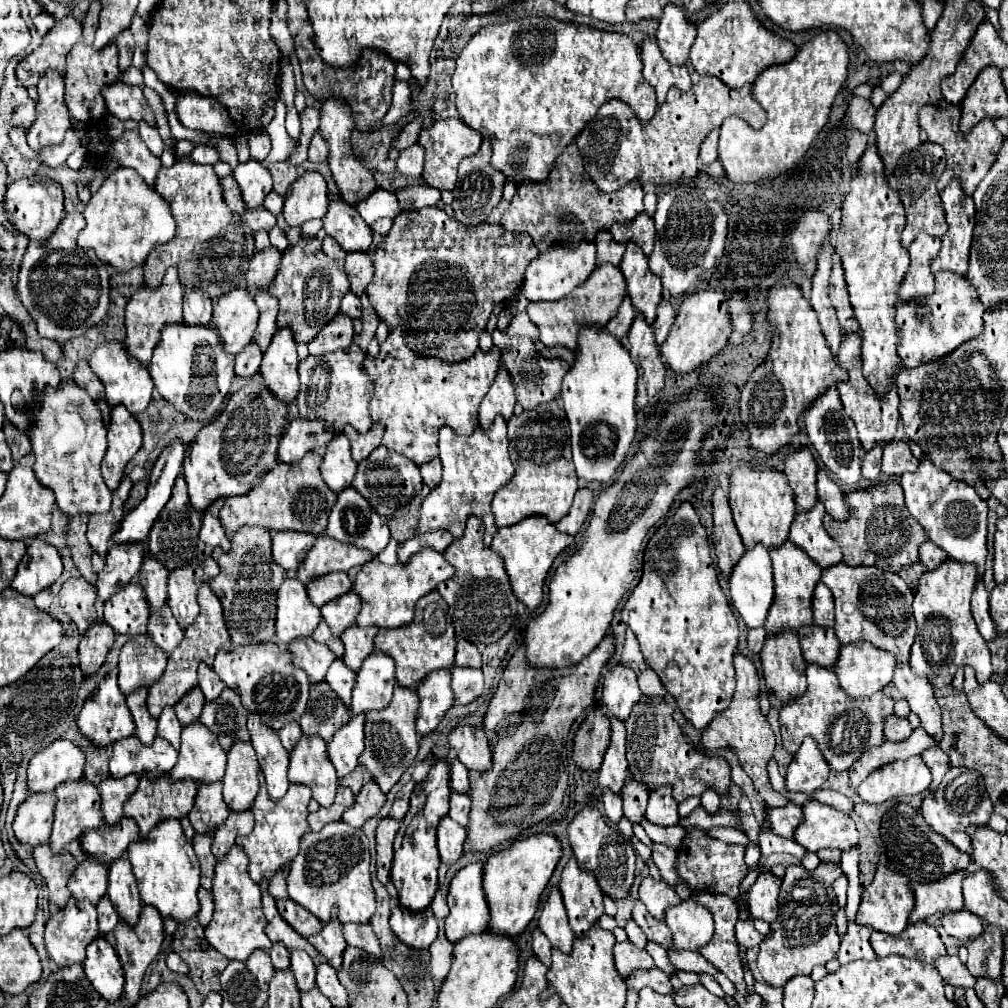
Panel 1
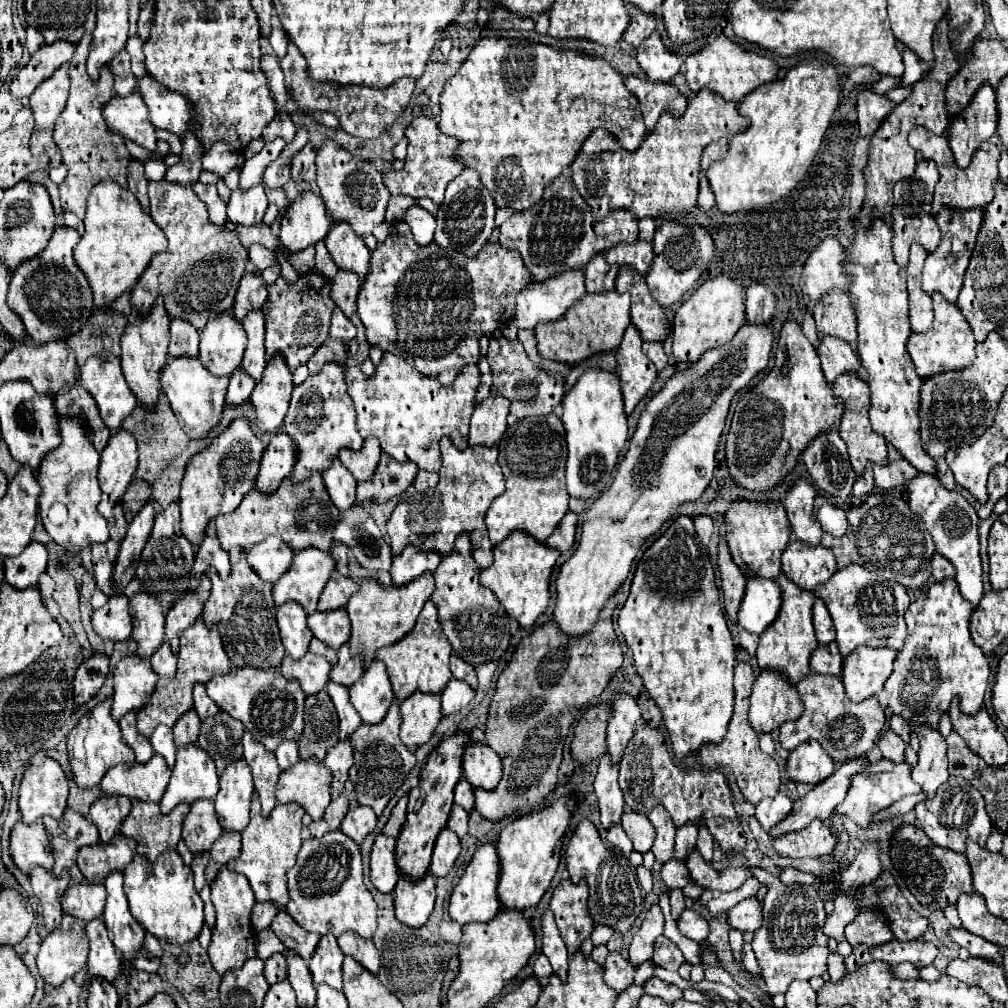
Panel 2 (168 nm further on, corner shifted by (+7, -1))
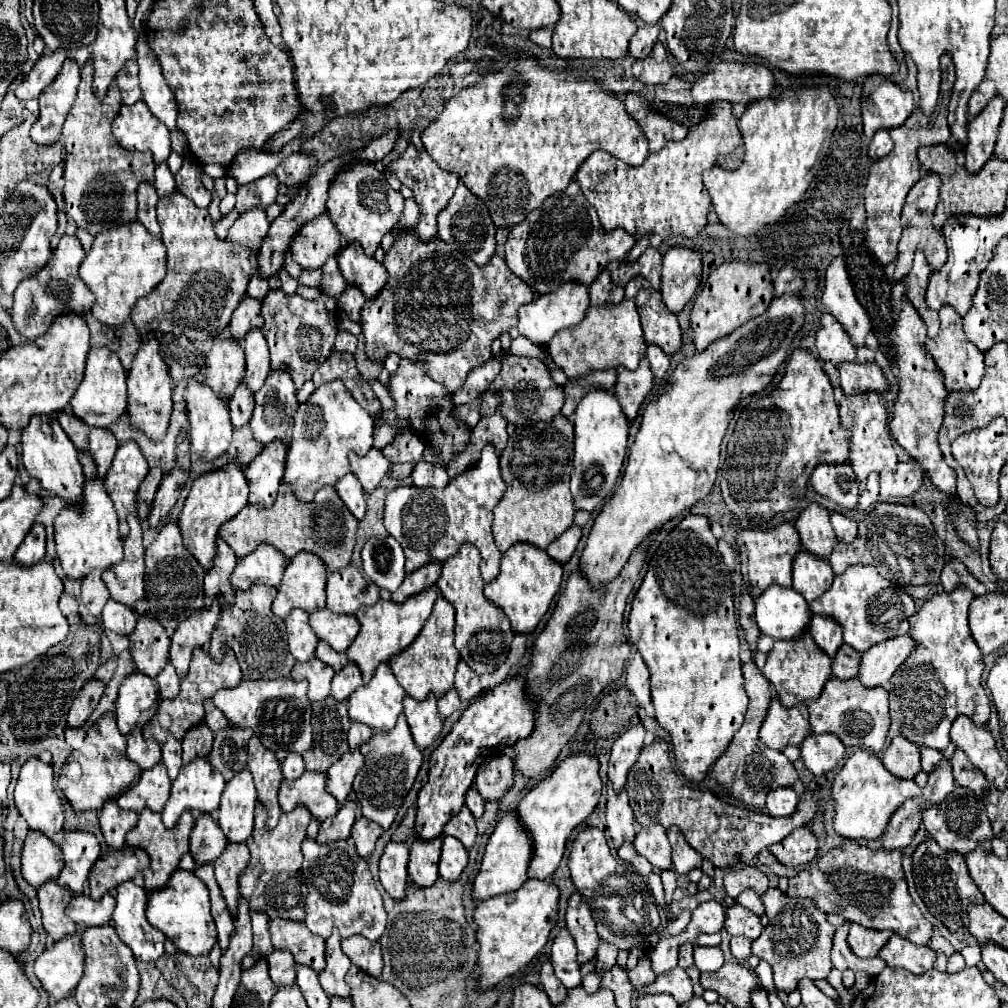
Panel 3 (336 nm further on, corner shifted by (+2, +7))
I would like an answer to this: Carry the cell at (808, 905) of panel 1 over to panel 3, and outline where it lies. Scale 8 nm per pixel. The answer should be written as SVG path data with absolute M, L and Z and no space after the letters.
M768 887L768 891L762 895L768 925L764 927L762 935L752 941L752 953L758 959L764 959L770 963L774 971L774 983L778 991L792 991L796 989L796 983L804 977L808 979L826 979L832 961L830 961L830 949L832 949L832 933L836 931L828 921L826 913L822 913L816 907L816 901L810 897L790 897L788 893L782 893L778 887Z

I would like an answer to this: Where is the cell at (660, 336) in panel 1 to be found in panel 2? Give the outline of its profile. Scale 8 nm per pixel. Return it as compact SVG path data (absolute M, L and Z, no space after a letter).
M643 343L643 353L657 365L657 371L667 367L667 355L663 351L663 343Z

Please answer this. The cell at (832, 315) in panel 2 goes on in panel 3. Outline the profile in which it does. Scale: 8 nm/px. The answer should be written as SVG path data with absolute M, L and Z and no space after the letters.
M830 313L820 317L820 327L816 331L816 347L820 359L830 361L832 365L838 365L842 361L856 361L856 345L852 343L842 323L836 321L836 317L832 317Z

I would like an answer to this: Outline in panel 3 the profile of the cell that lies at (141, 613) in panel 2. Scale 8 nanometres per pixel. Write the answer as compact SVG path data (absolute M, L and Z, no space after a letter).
M140 615L134 633L130 635L130 653L138 671L156 677L168 661L170 637L160 621Z

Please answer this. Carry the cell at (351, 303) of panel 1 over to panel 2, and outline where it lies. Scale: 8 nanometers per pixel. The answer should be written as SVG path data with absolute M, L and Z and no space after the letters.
M339 309L333 311L331 337L339 339L339 341L343 341L343 343L349 343L351 339L355 339L355 327L353 327L353 323L351 323Z

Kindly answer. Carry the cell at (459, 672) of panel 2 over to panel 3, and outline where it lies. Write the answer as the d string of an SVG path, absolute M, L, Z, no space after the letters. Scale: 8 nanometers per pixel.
M460 661L456 667L456 685L454 687L458 689L462 701L470 701L482 693L478 673L472 673L472 669L468 669L468 665L464 661Z

